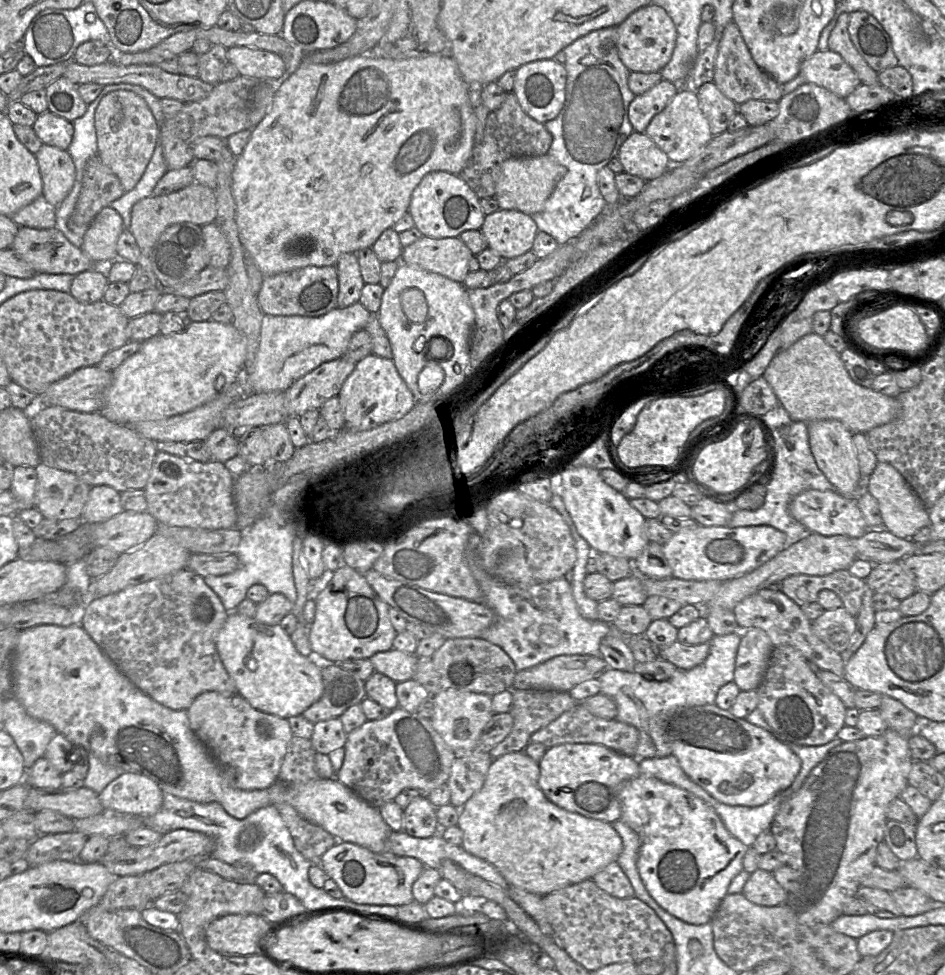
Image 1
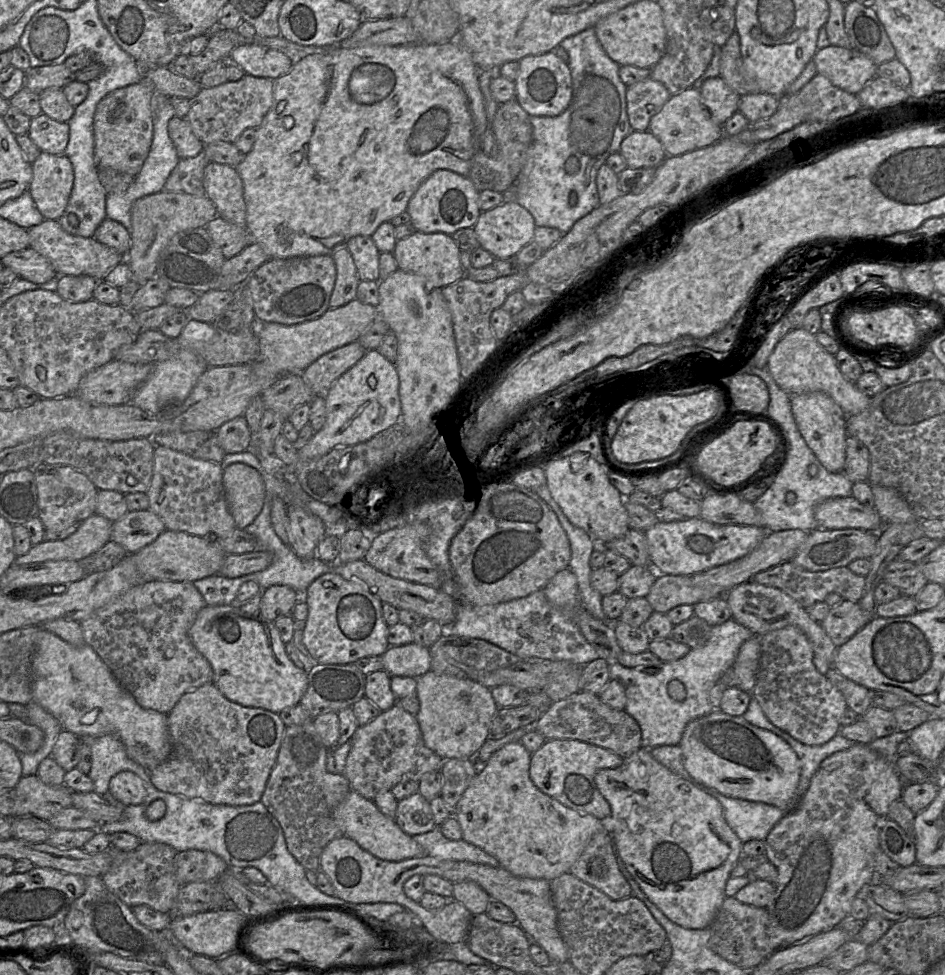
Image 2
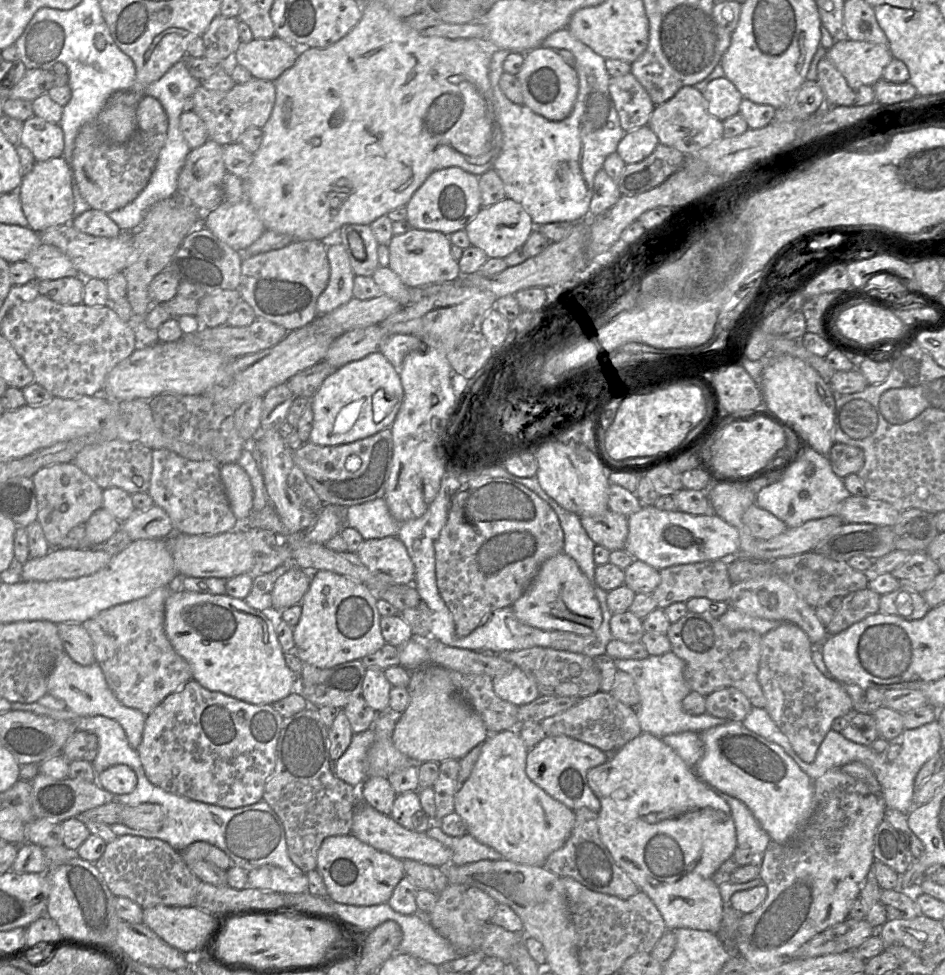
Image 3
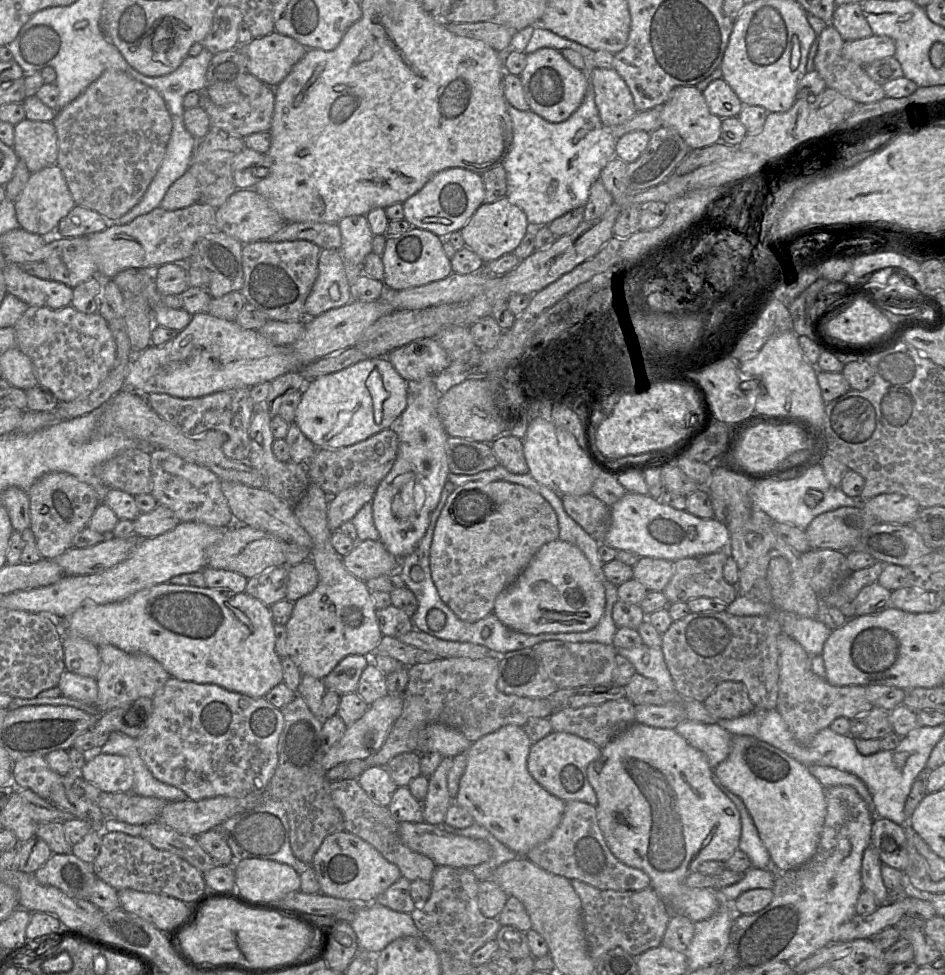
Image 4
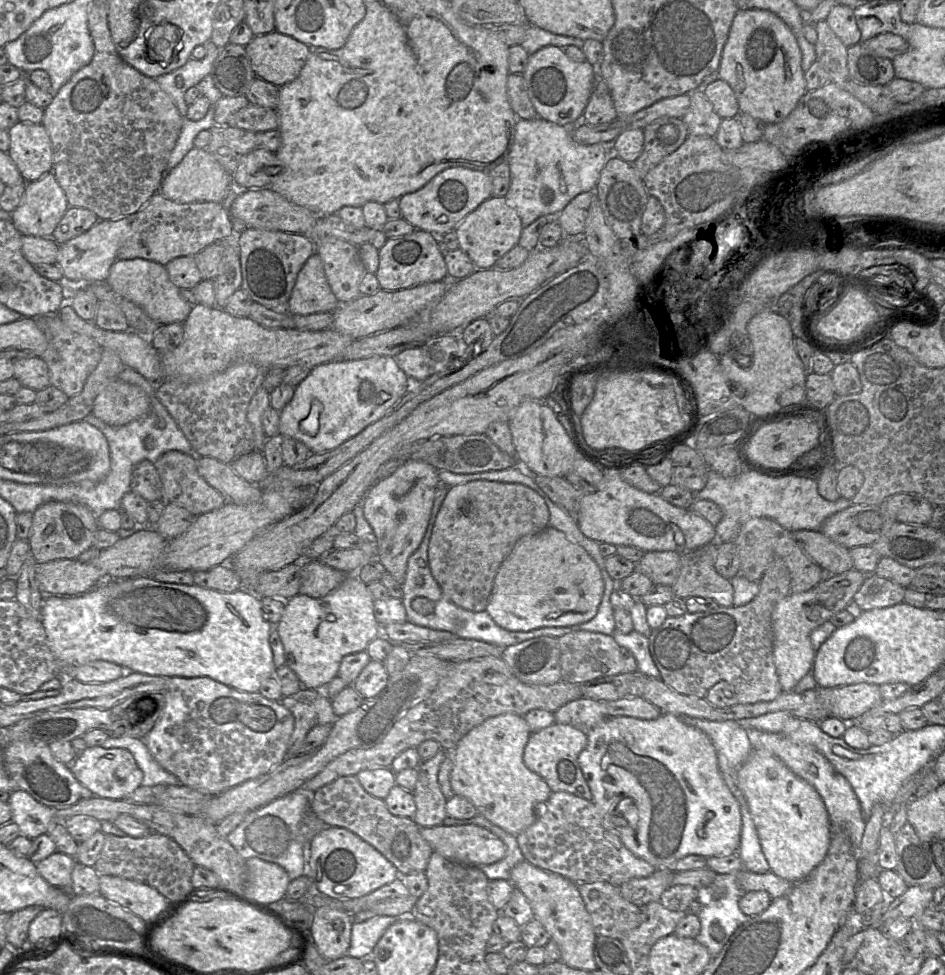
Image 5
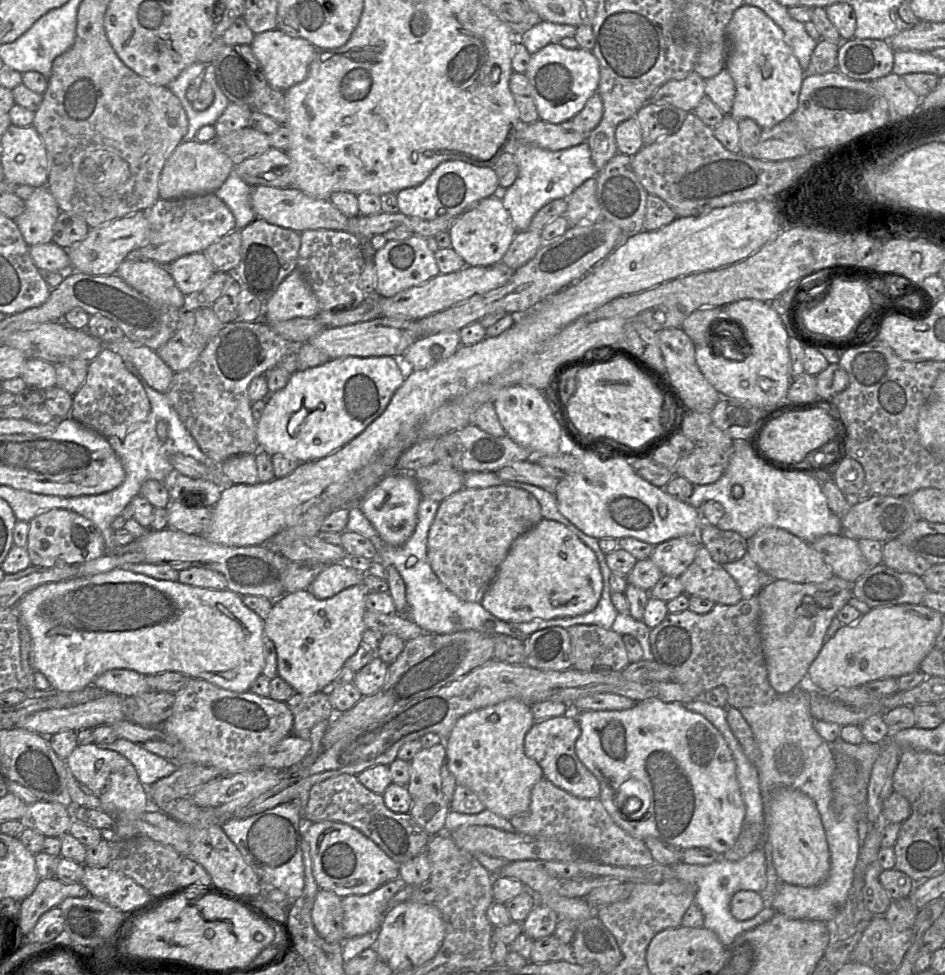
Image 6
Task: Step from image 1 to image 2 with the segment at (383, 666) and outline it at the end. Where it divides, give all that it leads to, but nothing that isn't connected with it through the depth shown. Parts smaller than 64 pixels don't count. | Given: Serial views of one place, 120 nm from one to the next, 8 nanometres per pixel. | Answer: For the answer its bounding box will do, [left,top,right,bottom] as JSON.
[382,642,431,678]

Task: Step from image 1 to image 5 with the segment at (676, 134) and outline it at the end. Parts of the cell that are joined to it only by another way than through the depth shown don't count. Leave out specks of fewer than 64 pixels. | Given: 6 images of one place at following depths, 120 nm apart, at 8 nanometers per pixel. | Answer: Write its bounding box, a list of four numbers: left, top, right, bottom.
[682,89,721,137]

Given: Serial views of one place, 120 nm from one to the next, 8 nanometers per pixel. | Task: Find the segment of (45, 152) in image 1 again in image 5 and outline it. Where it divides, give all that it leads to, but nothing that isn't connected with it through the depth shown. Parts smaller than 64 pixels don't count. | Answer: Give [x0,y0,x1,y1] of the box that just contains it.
[11,172,69,238]

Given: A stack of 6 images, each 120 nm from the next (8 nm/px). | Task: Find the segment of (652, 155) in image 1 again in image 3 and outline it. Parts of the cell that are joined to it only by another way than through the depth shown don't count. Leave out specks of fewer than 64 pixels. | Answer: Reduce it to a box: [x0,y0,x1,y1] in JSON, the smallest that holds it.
[616,126,658,164]

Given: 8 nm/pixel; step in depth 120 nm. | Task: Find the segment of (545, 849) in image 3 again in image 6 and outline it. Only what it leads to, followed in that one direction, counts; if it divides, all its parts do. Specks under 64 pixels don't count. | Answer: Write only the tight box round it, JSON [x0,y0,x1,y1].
[444,699,544,820]

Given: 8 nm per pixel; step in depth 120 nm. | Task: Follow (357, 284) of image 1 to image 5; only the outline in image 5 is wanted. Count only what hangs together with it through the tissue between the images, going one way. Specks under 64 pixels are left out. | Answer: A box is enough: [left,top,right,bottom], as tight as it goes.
[288,253,340,315]

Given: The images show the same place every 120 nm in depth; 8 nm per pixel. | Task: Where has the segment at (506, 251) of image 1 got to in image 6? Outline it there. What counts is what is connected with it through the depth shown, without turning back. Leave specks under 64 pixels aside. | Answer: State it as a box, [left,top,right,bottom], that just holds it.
[448,193,517,267]

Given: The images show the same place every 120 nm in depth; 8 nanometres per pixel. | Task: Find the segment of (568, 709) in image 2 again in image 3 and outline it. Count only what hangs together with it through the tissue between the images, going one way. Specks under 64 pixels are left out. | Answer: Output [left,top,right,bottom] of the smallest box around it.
[540,692,642,754]

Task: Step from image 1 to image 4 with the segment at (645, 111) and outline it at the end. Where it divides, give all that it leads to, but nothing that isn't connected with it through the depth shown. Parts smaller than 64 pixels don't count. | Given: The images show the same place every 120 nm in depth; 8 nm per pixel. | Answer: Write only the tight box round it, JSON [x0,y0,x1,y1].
[590,67,638,127]

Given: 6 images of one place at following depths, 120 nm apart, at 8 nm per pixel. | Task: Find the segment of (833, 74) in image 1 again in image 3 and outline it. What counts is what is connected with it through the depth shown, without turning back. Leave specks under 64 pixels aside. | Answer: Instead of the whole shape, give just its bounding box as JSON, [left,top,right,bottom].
[826,39,893,87]

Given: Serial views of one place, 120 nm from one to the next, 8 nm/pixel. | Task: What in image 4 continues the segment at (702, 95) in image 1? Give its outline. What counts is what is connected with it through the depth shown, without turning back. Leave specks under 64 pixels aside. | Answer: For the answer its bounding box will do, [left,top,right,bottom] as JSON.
[702,78,742,119]

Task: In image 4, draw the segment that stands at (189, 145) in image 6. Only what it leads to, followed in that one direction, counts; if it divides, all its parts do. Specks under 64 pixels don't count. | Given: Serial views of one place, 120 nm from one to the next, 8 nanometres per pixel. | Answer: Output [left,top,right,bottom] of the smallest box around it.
[161,171,201,210]

